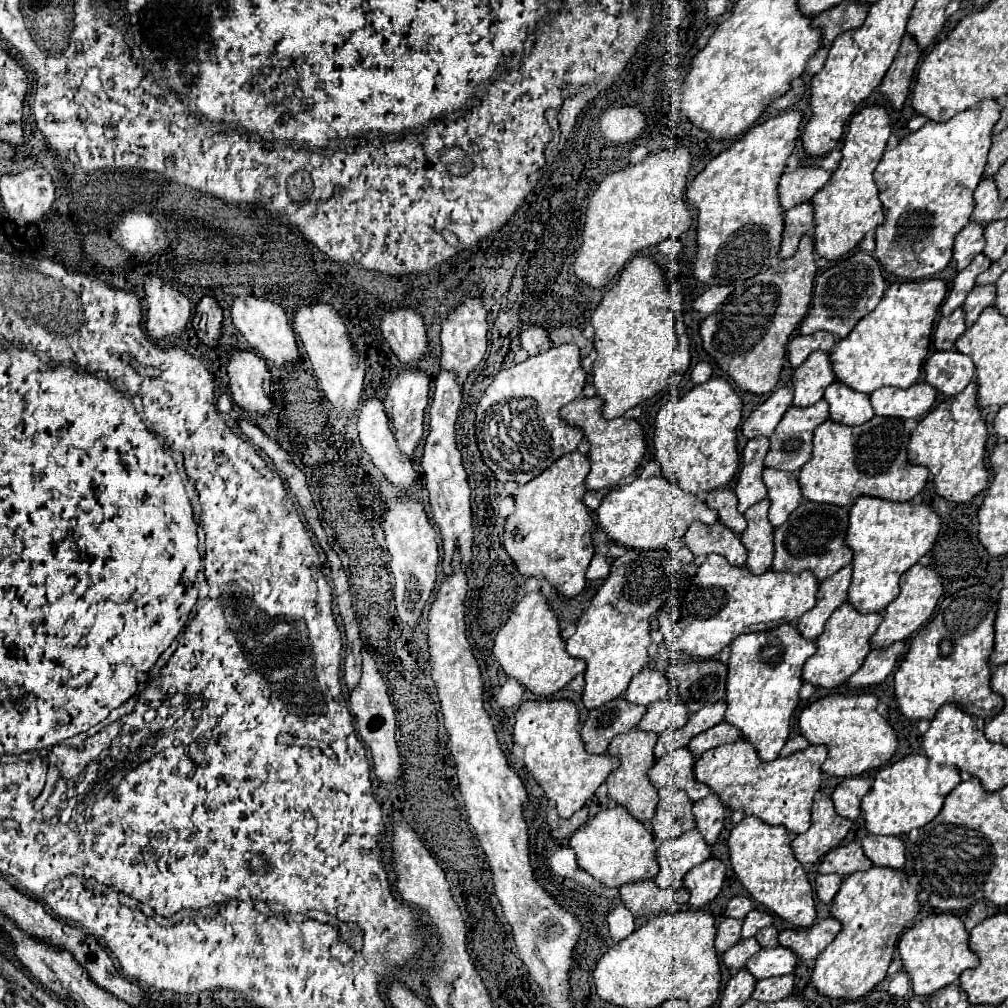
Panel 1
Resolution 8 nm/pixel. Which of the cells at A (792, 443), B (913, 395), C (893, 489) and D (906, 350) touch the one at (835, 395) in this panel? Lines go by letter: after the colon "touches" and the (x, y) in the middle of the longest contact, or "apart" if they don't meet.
A: touches (828, 407)
B: touches (871, 405)
C: touches (849, 424)
D: touches (852, 387)

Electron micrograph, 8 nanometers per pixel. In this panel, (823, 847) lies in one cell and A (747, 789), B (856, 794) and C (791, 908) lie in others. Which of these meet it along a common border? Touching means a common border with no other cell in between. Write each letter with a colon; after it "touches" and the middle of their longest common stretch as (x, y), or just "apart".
A: touches (810, 815)
B: touches (837, 811)
C: touches (794, 855)

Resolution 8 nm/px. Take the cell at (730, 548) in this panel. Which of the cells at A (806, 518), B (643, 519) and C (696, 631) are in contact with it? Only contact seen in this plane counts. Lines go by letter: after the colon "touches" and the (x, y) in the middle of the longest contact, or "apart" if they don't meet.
A: apart
B: touches (700, 521)
C: touches (725, 559)

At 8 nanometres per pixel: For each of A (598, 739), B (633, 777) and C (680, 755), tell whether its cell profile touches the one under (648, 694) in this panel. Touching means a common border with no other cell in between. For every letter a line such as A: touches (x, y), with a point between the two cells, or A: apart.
A: touches (633, 702)
B: apart
C: apart

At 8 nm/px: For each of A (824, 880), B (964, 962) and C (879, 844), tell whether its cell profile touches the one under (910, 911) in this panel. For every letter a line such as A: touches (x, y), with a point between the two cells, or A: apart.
A: touches (838, 891)
B: touches (900, 937)
C: touches (888, 866)

